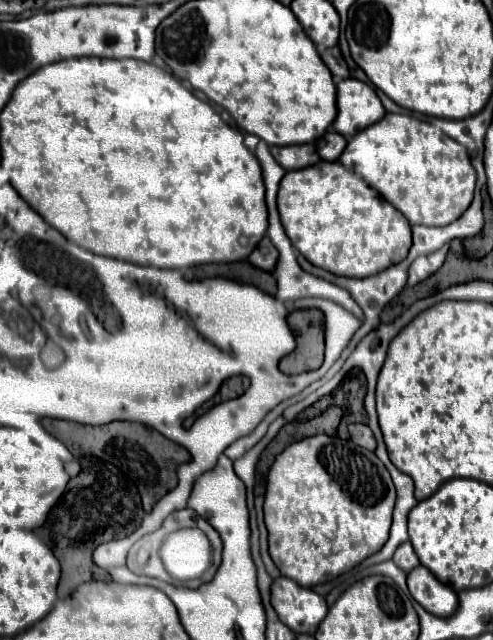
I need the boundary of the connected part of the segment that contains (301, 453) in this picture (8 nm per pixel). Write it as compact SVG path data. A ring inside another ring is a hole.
M313 435L313 437L305 437L301 441L295 441L295 443L291 443L289 447L285 447L275 457L275 461L273 461L271 469L269 469L269 475L267 475L267 491L265 491L263 513L265 513L265 527L267 527L267 533L269 533L269 537L267 537L267 541L269 541L269 555L273 559L273 563L277 565L277 569L281 571L281 575L289 575L301 587L313 587L317 583L325 583L331 577L339 577L341 573L353 569L365 557L377 553L383 547L383 543L389 537L393 505L395 505L395 487L393 487L391 475L389 475L389 471L385 469L385 465L377 459L377 455L373 451L361 449L353 441L343 441L339 437L329 437L329 435Z

